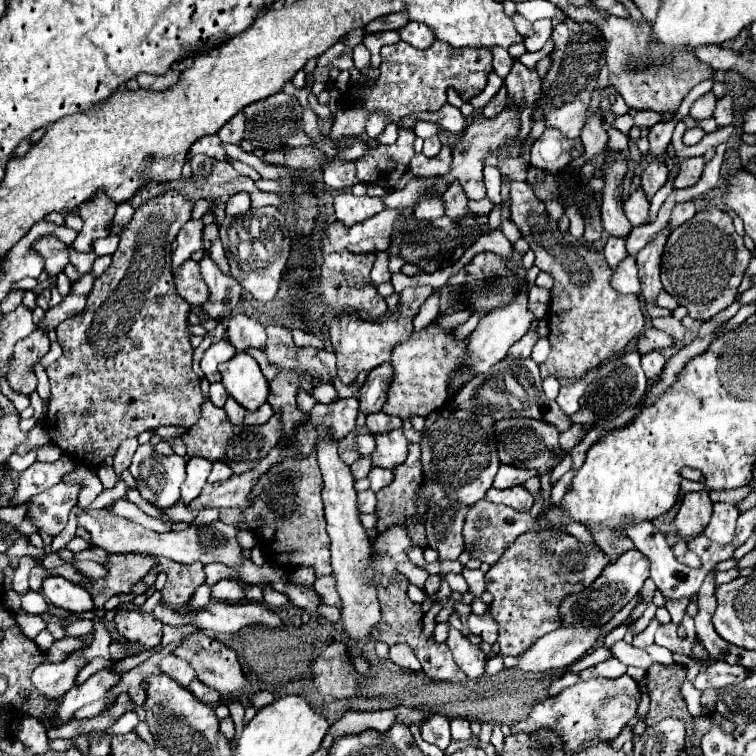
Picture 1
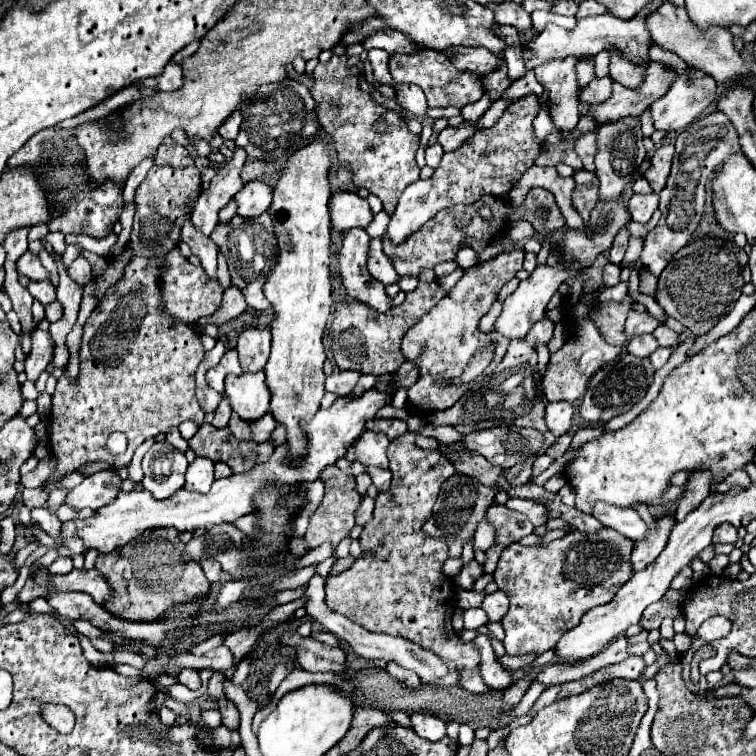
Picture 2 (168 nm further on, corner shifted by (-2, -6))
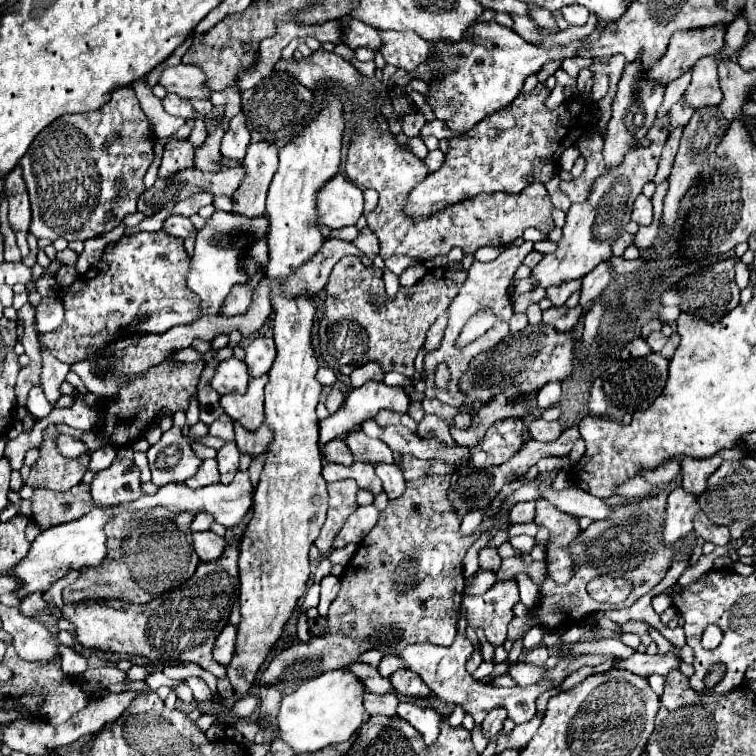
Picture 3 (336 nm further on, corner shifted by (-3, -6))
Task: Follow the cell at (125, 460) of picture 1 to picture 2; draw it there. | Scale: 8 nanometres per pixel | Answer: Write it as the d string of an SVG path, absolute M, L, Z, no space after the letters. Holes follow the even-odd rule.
M154 438L146 440L146 442L144 442L136 452L134 452L134 458L132 458L132 462L130 462L130 468L128 468L128 470L130 470L130 478L136 480L138 484L142 482L142 466L140 466L140 464L142 464L142 456L148 452L150 446L154 446L154 442L156 442Z

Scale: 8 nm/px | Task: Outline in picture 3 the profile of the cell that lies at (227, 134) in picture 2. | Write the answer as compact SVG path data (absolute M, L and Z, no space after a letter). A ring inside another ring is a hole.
M225 88L223 92L211 92L209 100L213 102L213 106L221 106L223 108L223 116L221 116L223 128L227 128L229 120L241 112L239 88Z

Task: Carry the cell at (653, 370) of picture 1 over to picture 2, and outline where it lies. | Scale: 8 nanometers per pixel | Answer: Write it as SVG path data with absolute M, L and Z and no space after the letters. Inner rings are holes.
M658 348L652 356L650 356L650 360L652 360L652 366L658 370L658 368L662 368L666 362L668 362L668 358L670 358L670 354L672 354L672 350L670 348Z

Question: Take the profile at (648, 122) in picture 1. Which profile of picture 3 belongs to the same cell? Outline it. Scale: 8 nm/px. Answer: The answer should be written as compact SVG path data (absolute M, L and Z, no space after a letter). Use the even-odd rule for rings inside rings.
M705 56L695 62L691 68L691 84L687 86L683 94L683 102L691 108L705 108L705 106L717 106L723 100L721 88L719 88L719 76L717 76L719 60Z

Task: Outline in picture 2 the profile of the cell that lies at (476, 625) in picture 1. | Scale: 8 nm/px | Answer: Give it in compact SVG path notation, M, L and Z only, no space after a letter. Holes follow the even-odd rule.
M502 590L486 594L486 598L484 598L484 602L482 602L480 608L488 614L490 622L502 620L502 616L508 612L508 596Z

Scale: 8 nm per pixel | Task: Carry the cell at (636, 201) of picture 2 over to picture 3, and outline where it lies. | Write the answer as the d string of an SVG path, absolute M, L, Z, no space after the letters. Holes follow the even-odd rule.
M639 194L639 196L635 198L635 204L633 204L631 220L635 220L635 222L641 224L641 226L649 226L649 224L651 224L651 218L653 218L653 206L651 206L651 200L645 198L643 194Z

